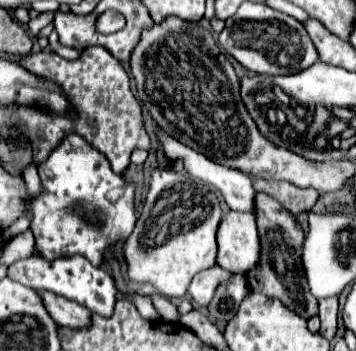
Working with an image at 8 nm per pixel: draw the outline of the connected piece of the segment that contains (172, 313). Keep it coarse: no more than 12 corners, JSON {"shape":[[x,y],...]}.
{"shape":[[153,294],[152,303],[161,319],[178,323],[177,307],[166,297]]}

